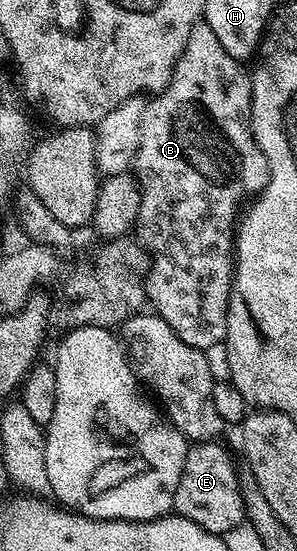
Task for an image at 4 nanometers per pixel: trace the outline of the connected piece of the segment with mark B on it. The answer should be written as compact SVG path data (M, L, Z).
M204 20L196 22L191 28L191 36L187 36L187 44L175 64L173 75L167 84L167 88L163 88L160 94L152 95L146 101L143 124L139 128L139 152L135 156L131 167L141 189L141 203L139 204L139 216L137 217L135 230L136 233L141 233L141 242L149 249L149 271L146 269L143 274L145 297L148 305L152 307L160 318L167 320L167 324L171 324L171 328L177 333L179 340L183 340L183 344L191 344L191 348L206 352L212 351L212 346L220 347L225 340L229 293L233 287L233 240L239 211L246 200L252 199L261 193L261 189L264 188L269 179L267 156L263 156L259 144L255 144L253 133L249 127L253 80L250 71L248 69L244 70L244 68L245 66L240 61L229 56L226 48L219 44L219 39L211 30L209 23Z

